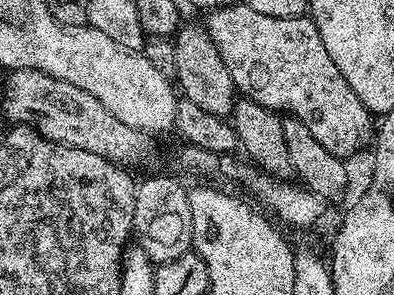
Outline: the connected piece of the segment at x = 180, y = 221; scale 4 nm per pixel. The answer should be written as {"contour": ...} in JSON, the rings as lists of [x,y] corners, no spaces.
{"contour":[[[164,174],[141,181],[136,187],[132,228],[135,245],[142,248],[153,264],[178,260],[178,256],[189,253],[192,250],[192,213],[186,186]]]}

